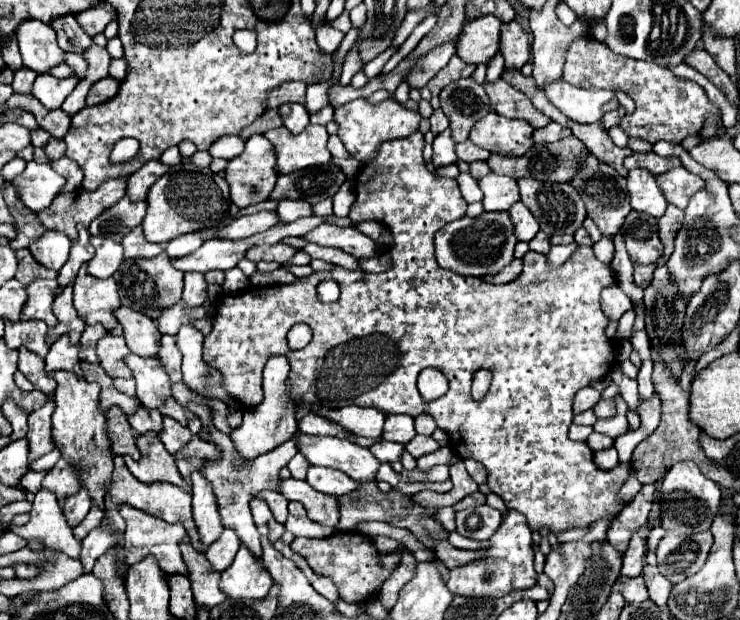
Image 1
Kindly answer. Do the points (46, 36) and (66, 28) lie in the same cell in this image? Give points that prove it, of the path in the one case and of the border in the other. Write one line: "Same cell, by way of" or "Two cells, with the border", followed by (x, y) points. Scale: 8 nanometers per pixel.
Two cells, with the border (51, 25), (54, 28), (54, 31), (56, 31), (57, 33), (57, 42), (59, 43), (59, 46), (66, 52)

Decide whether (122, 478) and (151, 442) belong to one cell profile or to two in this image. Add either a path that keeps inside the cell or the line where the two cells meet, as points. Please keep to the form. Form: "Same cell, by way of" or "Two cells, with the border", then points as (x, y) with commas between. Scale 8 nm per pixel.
Two cells, with the border (126, 458), (125, 464), (138, 481), (146, 483), (146, 485), (169, 483), (189, 490)

